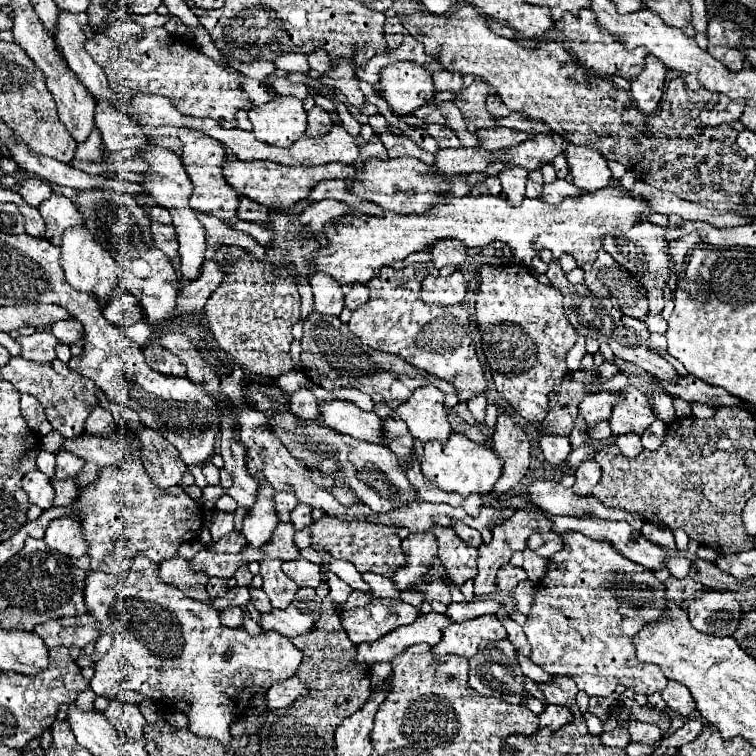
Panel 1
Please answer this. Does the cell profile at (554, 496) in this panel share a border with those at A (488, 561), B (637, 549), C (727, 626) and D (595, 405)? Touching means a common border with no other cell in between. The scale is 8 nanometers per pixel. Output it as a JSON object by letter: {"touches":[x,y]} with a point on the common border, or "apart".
{"A":{"touches":[543,510]},"B":{"touches":[617,520]},"C":"apart","D":"apart"}

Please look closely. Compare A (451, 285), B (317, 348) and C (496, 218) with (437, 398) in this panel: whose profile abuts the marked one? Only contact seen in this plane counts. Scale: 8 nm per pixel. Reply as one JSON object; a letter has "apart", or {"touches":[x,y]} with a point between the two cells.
{"A":"apart","B":{"touches":[421,387]},"C":"apart"}

